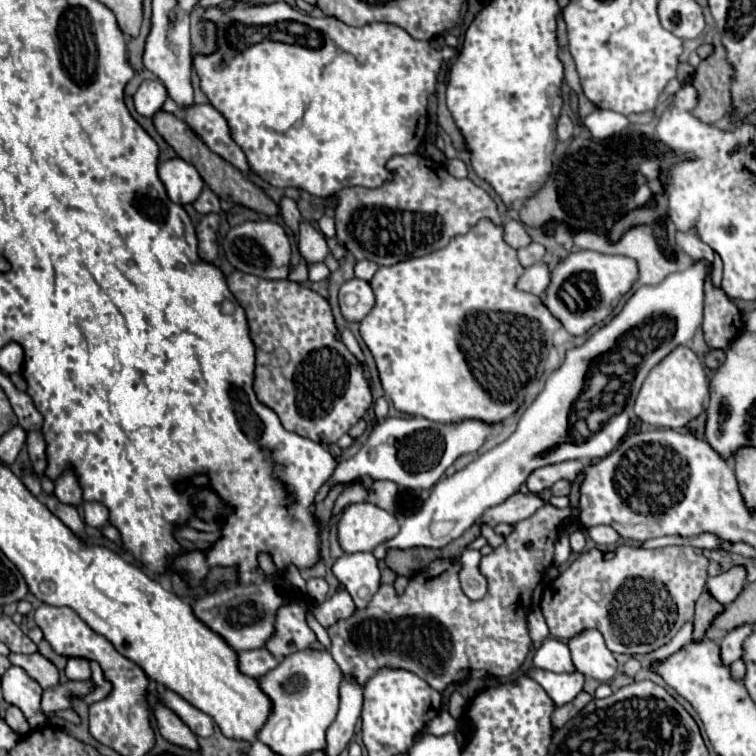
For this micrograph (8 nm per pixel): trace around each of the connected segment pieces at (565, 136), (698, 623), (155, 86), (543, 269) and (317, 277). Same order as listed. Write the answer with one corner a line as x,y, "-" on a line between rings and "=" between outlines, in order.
562,114
560,120
558,120
558,138
560,140
570,140
572,138
572,130
574,130
574,126
572,126
570,116
=
704,592
700,596
700,600
696,602
696,616
694,616
694,640
704,640
706,630
710,628
712,620
724,612
724,606
716,600
712,600
712,596
708,596
708,592
=
144,80
134,94
134,106
140,116
152,118
158,110
162,110
162,104
166,102
168,92
160,80
=
538,262
534,266
528,266
522,274
522,278
518,280
518,288
522,292
530,292
530,294
544,294
544,290
550,284
550,268
546,262
=
324,262
310,264
310,266
308,266
308,278
310,278
310,282
320,282
320,280
324,280
328,274
330,274
330,272
328,272
328,268
326,268

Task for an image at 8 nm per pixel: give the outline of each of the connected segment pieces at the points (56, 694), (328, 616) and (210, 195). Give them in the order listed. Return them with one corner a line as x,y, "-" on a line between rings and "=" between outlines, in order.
90,680
60,684
60,686
56,686
56,688
44,690
40,708
42,708
42,712
44,712
46,716
50,716
50,714
54,714
54,712
58,712
58,710
70,708
70,696
82,696
84,692
90,692
90,690
92,690
92,682
90,682
=
338,590
334,592
330,598
326,598
322,604
312,604
312,614
314,618
324,626
332,626
336,624
338,620
342,618
348,618
352,616
352,612
356,610
354,602
352,602
352,596
348,596
348,592
344,590
=
204,188
204,192
198,196
198,200
194,202
194,208
196,212
200,214
210,214
210,212
220,212
220,200
218,196
210,190
210,188

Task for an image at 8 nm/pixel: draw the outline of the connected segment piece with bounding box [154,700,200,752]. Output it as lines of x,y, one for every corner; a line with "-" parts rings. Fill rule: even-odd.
158,700
158,706
154,710
154,716
156,716
156,724
158,724
158,730
160,734
170,742
170,744
176,744
176,746
182,746
190,752
200,752
200,746
198,746
198,740
196,736
190,732
190,728
172,712
164,706
162,700

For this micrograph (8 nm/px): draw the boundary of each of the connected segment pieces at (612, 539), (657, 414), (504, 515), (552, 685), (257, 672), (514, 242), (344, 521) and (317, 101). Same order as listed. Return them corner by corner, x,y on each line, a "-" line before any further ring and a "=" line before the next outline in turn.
594,526
594,544
598,546
610,546
620,540
620,534
614,528
608,526
=
684,346
684,348
676,348
676,352
670,352
646,376
634,404
634,414
642,422
656,428
682,428
698,414
702,414
706,396
708,396
708,386
706,386
706,374
702,370
702,364
698,356
688,346
=
518,492
516,496
510,496
504,504
498,504
498,506
492,506
488,508
480,522
488,524
488,526
498,526
502,522
508,522
508,524
516,524
528,516
532,516
544,502
540,500
540,496
532,496
532,492
528,494
522,494
=
528,668
528,678
536,680
546,694
552,698
552,702
556,706
564,706
568,702
572,702
580,692
582,692
582,684
584,684
584,676
576,674
556,674
550,670
542,670
542,668
=
264,648
238,652
238,670
250,678
264,676
264,672
270,672
272,668
276,668
276,664
278,660
=
508,220
506,224
504,224
504,240
512,246
512,248
522,248
522,246
528,246
532,240
530,240
530,236
526,234
526,228
524,228
524,224
522,222
518,222
518,220
=
370,502
350,504
338,520
338,544
346,554
372,552
398,530
400,522
390,512
=
276,2
276,4
262,4
262,6
246,6
246,4
238,4
236,8
222,12
218,8
210,8
206,10
208,20
216,22
216,26
220,28
218,34
218,46
220,50
212,56
196,56
194,58
194,66
198,70
200,82
202,82
202,90
206,92
206,96
210,98
210,104
220,110
224,114
224,118
228,120
228,124
232,124
232,138
236,140
236,144
240,144
240,148
244,148
244,154
248,156
250,168
268,184
278,186
278,188
300,188
310,192
316,198
326,198
330,194
336,194
342,188
348,186
366,186
366,188
380,188
384,182
388,182
392,178
390,170
386,168
386,162
394,156
402,156
402,154
416,154
420,144
424,142
424,134
428,128
428,96
434,92
436,88
436,80
438,80
438,72
444,60
450,60
457,53
455,48
445,46
442,50
436,50
430,46
430,42
422,42
412,38
408,32
404,32
404,28
394,26
394,24
366,24
366,26
348,26
336,18
314,18
308,16
292,6
288,6
286,2

